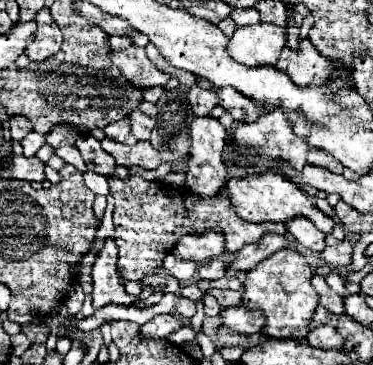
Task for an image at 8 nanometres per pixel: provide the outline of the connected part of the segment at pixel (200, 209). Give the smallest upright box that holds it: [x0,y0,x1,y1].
[109,176,286,280]

